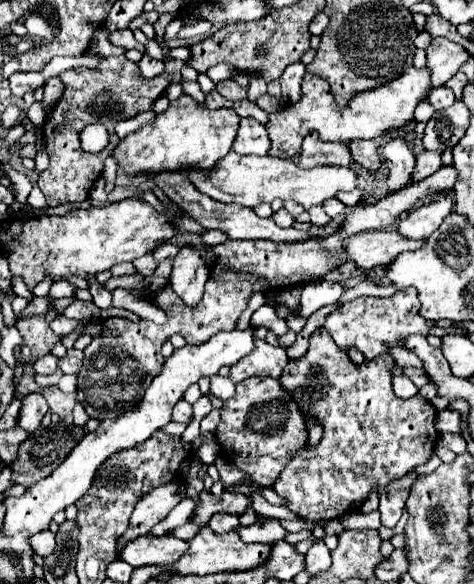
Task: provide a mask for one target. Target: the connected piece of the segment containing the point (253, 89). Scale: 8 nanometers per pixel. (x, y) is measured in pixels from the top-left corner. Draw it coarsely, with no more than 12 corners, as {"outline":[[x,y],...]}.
{"outline":[[251,75],[249,101],[267,93],[263,75]]}

